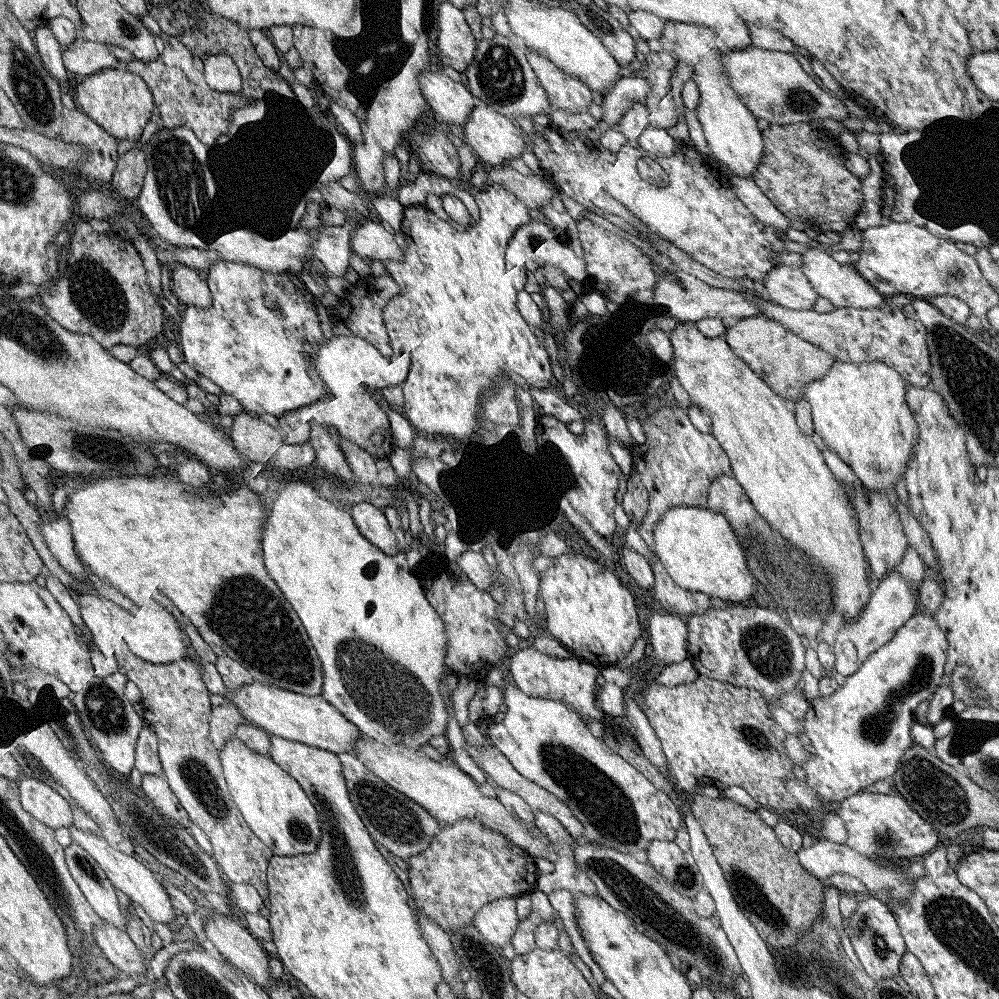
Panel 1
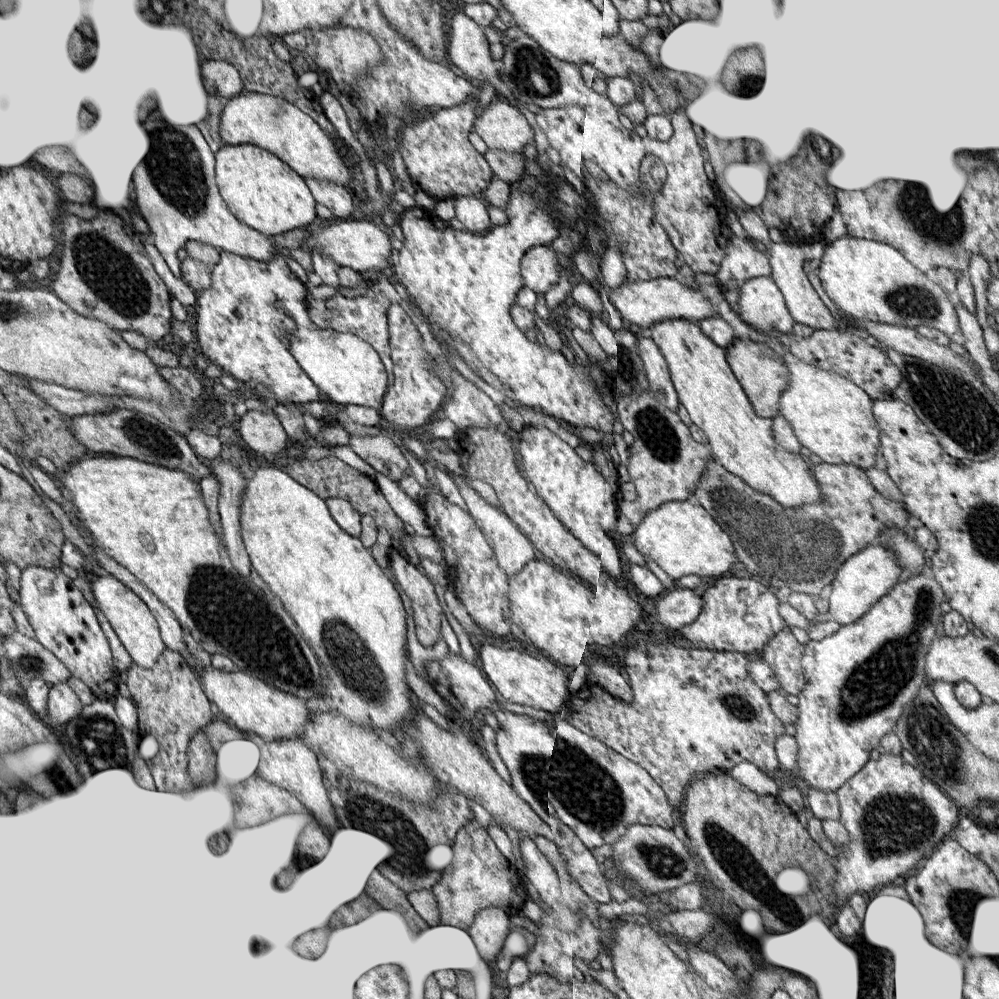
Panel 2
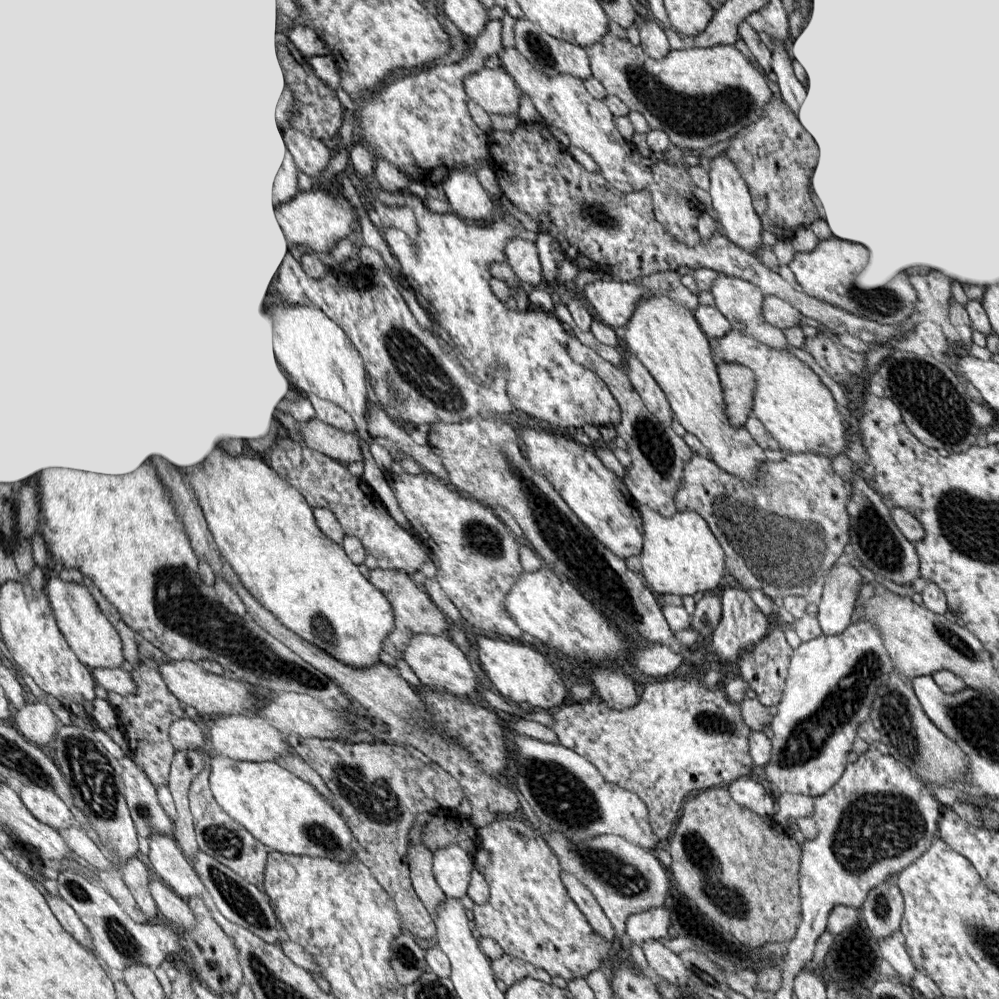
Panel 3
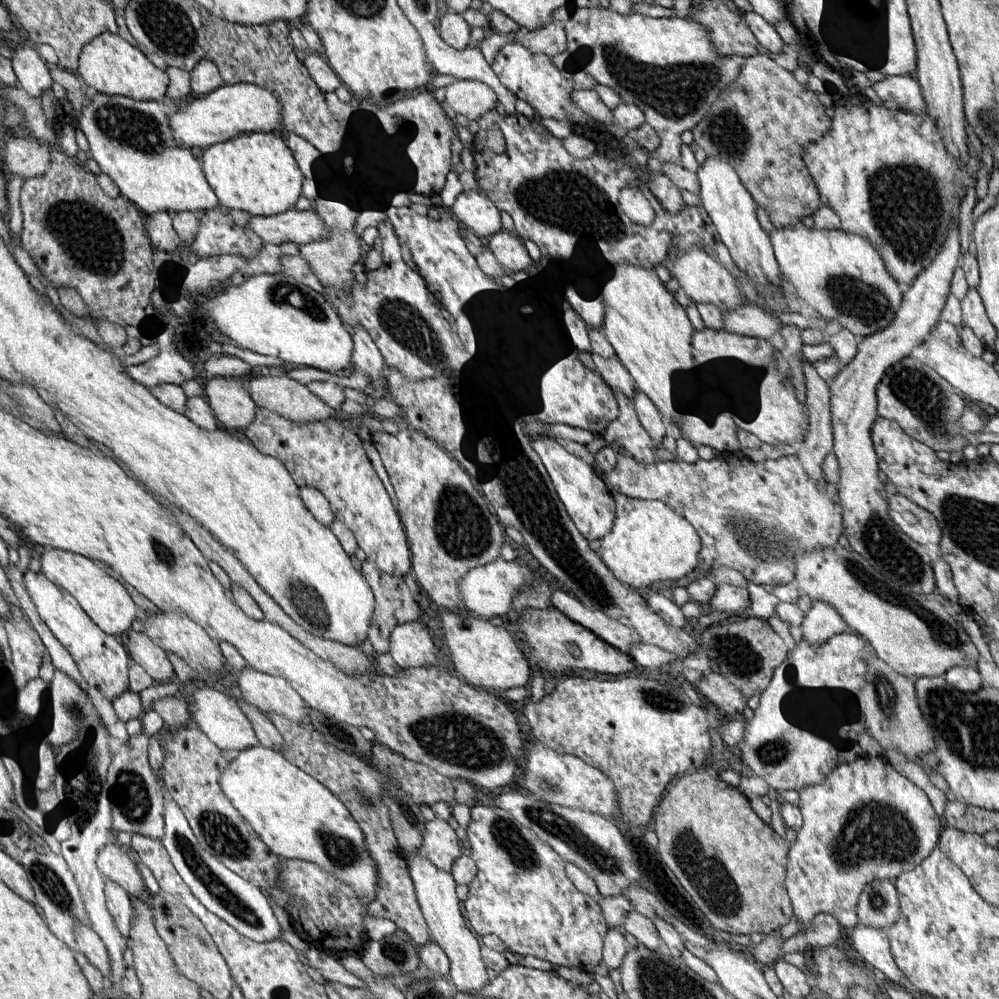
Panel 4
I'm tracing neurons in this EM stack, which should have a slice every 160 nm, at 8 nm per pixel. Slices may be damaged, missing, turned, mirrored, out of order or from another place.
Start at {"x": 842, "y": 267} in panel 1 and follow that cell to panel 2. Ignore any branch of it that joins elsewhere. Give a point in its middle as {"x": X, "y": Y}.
{"x": 804, "y": 303}

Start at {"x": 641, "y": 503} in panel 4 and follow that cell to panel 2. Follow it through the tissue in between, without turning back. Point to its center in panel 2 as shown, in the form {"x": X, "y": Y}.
{"x": 683, "y": 537}

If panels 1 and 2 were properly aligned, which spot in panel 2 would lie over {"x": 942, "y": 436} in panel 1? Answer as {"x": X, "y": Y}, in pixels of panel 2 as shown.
{"x": 930, "y": 448}

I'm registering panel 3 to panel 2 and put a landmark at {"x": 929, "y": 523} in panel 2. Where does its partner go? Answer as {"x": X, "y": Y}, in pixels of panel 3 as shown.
{"x": 913, "y": 520}

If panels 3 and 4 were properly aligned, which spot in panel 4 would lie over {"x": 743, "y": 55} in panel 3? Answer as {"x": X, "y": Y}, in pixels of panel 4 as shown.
{"x": 737, "y": 26}

